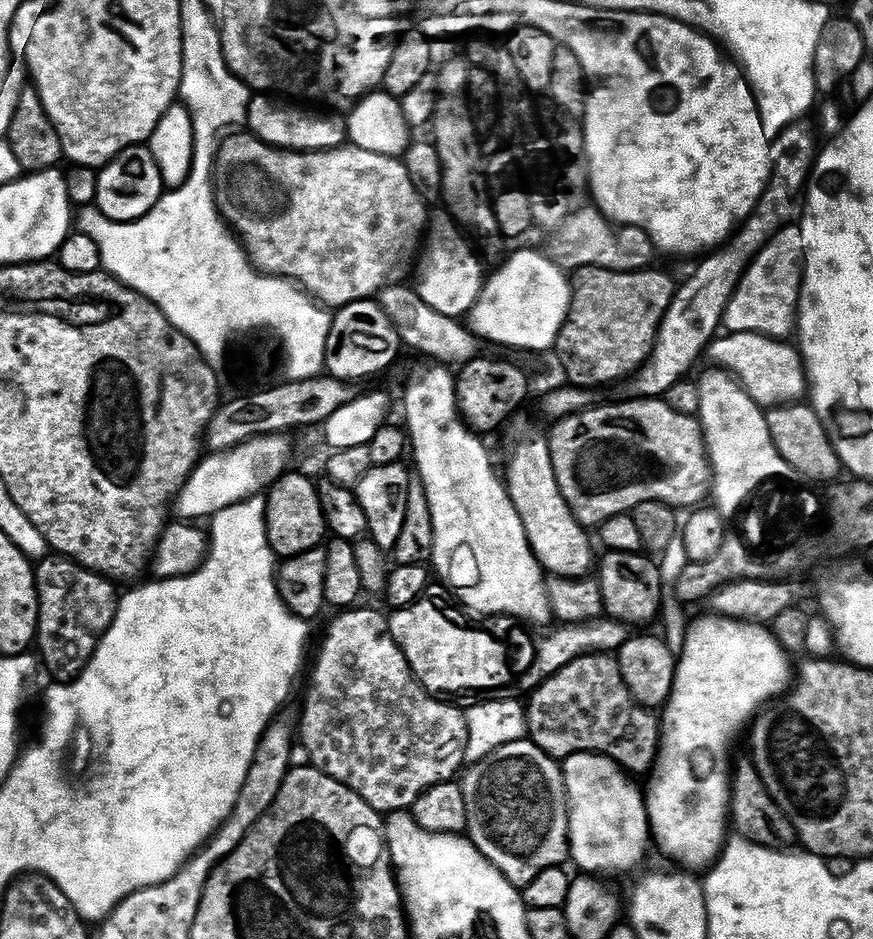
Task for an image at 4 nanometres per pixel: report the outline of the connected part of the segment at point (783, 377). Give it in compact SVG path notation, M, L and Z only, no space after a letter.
M728 332L711 345L710 353L723 371L736 377L736 381L761 406L779 406L803 401L806 396L804 361L795 347L783 339L764 336L761 332Z

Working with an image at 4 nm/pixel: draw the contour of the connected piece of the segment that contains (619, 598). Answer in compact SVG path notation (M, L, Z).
M607 551L601 564L599 561L598 579L603 594L605 613L613 620L619 621L626 626L638 626L652 621L661 613L664 597L664 585L661 580L659 565L647 555L635 552Z

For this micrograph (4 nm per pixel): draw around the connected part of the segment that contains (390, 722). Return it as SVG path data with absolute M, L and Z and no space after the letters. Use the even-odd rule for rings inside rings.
M353 607L344 610L340 616L328 628L324 641L320 644L320 653L316 656L316 665L312 668L312 685L308 688L308 697L304 700L304 713L300 716L300 732L298 728L298 740L310 750L312 759L311 767L325 772L330 778L342 782L358 798L365 800L375 812L391 814L401 810L411 809L412 803L420 797L425 790L434 784L447 784L457 779L458 773L465 767L467 754L467 718L463 711L456 709L454 705L447 704L447 699L437 698L428 689L420 685L420 681L412 673L411 666L406 662L402 650L394 642L392 635L388 633L388 616L385 613L375 612L372 608Z

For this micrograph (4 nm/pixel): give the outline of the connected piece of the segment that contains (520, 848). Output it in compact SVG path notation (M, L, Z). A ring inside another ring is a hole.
M523 738L494 750L484 760L471 765L463 776L468 815L467 839L510 883L523 890L543 871L569 863L568 790L564 785L564 769L555 756L548 756L531 739Z

